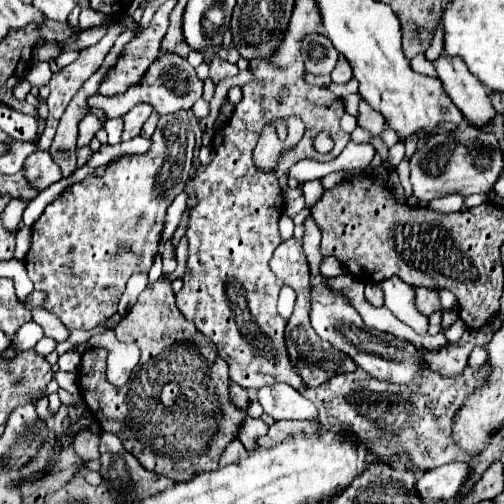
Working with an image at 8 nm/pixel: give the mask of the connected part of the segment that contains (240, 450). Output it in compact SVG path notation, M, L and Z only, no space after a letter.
M235 439L235 441L231 441L231 445L227 445L227 451L223 451L223 457L219 459L219 467L227 467L239 459L245 459L247 455L249 455L247 449L241 445L239 439Z

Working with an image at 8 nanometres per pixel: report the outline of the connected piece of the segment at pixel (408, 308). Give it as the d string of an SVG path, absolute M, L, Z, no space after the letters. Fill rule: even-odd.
M391 277L380 283L384 293L385 306L398 318L415 329L417 333L427 333L429 319L415 307L415 291L398 277Z

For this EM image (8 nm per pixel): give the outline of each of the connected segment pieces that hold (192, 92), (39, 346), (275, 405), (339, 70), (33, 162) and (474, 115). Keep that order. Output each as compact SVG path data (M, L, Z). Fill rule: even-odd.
M173 53L161 55L143 75L139 85L133 85L127 93L115 95L115 97L99 97L91 95L89 105L91 107L101 107L107 117L123 117L129 109L133 109L137 103L147 103L151 105L159 115L169 115L177 113L181 109L191 109L193 103L203 95L203 81L197 77L195 69L187 63L187 59L181 59Z
M45 336L36 344L34 350L40 355L47 356L56 349L56 346L57 342L54 339Z
M279 383L257 391L263 411L273 419L315 419L317 409L291 385Z
M339 55L337 65L335 65L333 73L331 73L333 83L347 83L351 77L353 77L353 73L351 73L351 65L347 65L347 59L345 59L343 55Z
M33 151L25 163L23 163L27 181L31 181L33 189L37 193L45 191L49 185L57 183L61 179L61 169L55 165L51 155L47 151Z
M441 55L433 65L447 95L463 113L463 117L475 127L491 125L497 111L491 105L487 89L471 75L467 65L459 57L449 55Z

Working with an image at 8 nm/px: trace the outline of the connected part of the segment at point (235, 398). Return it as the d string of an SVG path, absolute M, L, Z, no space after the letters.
M231 383L229 387L229 397L231 397L231 403L239 405L239 409L245 409L247 407L247 391L235 383Z

